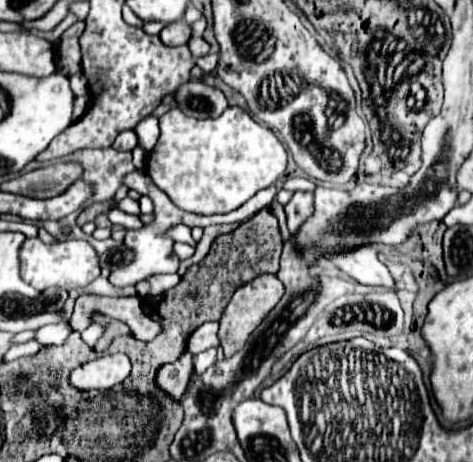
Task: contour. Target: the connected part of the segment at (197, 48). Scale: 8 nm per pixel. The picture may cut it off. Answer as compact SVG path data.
M191 36L189 40L189 50L193 54L193 58L201 58L203 54L209 52L210 45L203 40L203 38L197 38L197 36Z

